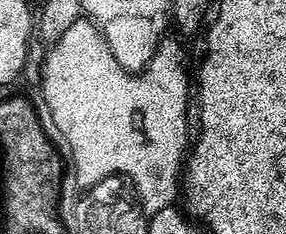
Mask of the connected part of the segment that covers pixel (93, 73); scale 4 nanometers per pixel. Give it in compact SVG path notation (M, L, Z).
M80 17L46 50L47 56L43 59L43 99L51 114L50 126L55 126L60 137L71 146L69 163L75 166L75 179L80 188L97 185L97 181L110 175L122 175L134 187L144 215L150 217L172 206L175 198L181 195L181 172L189 151L186 107L193 95L193 79L187 76L187 55L182 45L170 37L162 38L147 67L132 73L118 63L95 24L87 17Z

